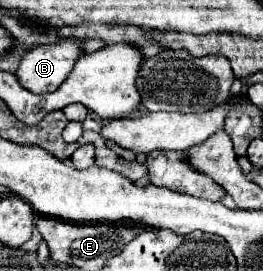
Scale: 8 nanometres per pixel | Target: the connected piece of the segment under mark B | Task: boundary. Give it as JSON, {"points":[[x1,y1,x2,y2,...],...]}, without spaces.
{"points":[[59,39,55,43,31,47,17,69,21,85,33,93,55,91,85,53,83,41,85,39]]}

